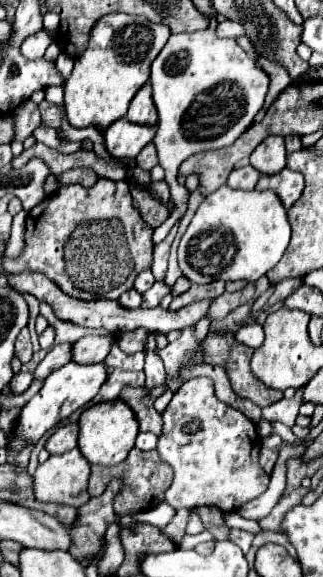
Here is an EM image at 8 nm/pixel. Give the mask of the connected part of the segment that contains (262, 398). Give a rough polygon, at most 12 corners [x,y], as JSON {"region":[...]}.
{"region":[[233,335],[203,339],[205,363],[227,369],[233,391],[267,407],[283,391],[267,389],[251,375],[253,349]]}

